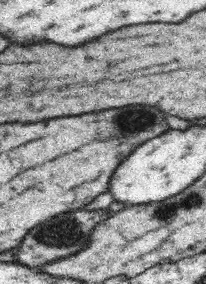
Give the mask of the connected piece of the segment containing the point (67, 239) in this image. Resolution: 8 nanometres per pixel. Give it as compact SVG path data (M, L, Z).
M83 207L58 215L43 233L39 233L39 235L37 233L29 233L29 235L25 236L25 239L19 245L16 257L17 262L32 268L37 268L45 265L45 263L51 263L55 259L63 259L63 257L75 255L77 251L87 245L87 239L91 235L93 227L105 221L112 214L107 209L88 211Z

